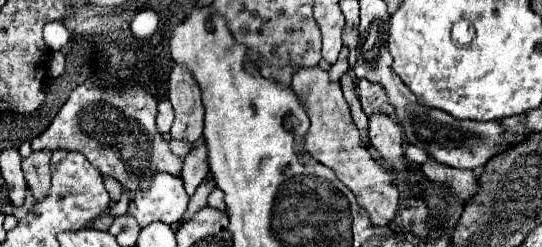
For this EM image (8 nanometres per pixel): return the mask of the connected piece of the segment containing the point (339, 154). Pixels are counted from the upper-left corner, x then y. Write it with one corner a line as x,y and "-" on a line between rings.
319,66
299,68
293,74
293,90
305,100
307,112
311,118
311,128
305,136
305,148
319,160
329,166
337,178
357,196
361,208
365,208
371,216
371,222
377,226
387,226
399,207
400,192
397,188
395,170
373,160
369,148
363,144
361,134
349,114
349,106
343,98
339,82
331,82
329,74

